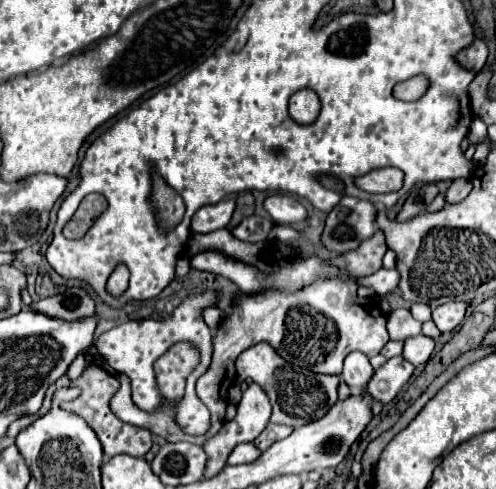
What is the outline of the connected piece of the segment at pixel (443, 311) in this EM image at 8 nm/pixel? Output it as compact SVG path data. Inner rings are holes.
M447 302L433 308L433 322L441 330L441 334L453 332L463 322L463 318L465 318L463 302Z

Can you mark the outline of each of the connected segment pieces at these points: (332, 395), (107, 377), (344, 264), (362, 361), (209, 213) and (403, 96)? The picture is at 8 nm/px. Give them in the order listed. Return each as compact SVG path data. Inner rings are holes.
M255 344L245 354L241 354L235 362L239 380L251 380L267 392L273 414L271 422L285 424L291 428L309 424L313 420L323 418L329 408L337 402L337 388L339 388L339 376L327 376L327 374L315 374L311 370L293 370L291 364L287 364L269 344Z
M89 364L89 366L83 370L83 374L81 374L79 378L75 378L75 380L71 380L71 378L67 378L67 376L61 376L57 382L53 382L53 384L49 386L47 394L45 394L45 400L43 400L41 410L39 410L37 414L33 414L33 416L23 416L23 418L15 420L15 422L9 426L7 436L9 436L9 438L15 438L25 426L29 426L33 420L37 420L39 416L43 416L45 412L49 412L49 408L51 408L51 396L53 396L53 392L55 392L55 388L59 388L59 386L63 386L63 384L71 384L71 386L77 386L77 388L79 388L79 386L81 386L79 382L87 382L87 384L83 386L83 388L85 388L85 390L83 390L83 396L79 396L79 398L73 400L73 402L63 404L63 408L69 410L69 412L75 412L75 414L79 414L79 416L83 416L83 418L87 420L87 424L95 430L97 438L101 440L105 458L111 458L111 456L117 456L117 454L129 454L129 456L133 454L133 456L143 458L143 456L151 450L151 446L153 446L151 432L145 430L145 428L129 426L129 424L125 424L125 422L117 420L117 416L113 416L113 412L109 410L109 400L111 400L113 392L117 392L119 380L115 380L115 376L111 376L109 372L105 372L105 370L103 370L101 366L97 366L97 364Z
M377 230L373 238L365 240L357 250L351 250L341 258L329 260L329 264L337 264L339 268L345 268L353 276L369 276L381 268L381 260L385 252L387 252L387 244L383 232Z
M351 352L345 358L345 366L343 366L343 374L341 376L343 376L343 382L353 392L359 392L371 380L373 366L369 364L369 358L365 358L361 352Z
M221 200L219 204L213 206L203 206L195 212L191 218L191 228L193 232L205 234L225 228L231 220L231 214L235 210L235 200Z
M415 76L411 80L405 80L405 82L397 84L393 94L399 100L417 100L419 96L423 96L425 90L427 90L427 78L425 76Z

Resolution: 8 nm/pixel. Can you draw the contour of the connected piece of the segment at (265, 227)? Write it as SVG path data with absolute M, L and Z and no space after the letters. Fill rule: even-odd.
M253 214L253 216L243 218L243 222L233 230L233 236L241 238L245 242L261 242L261 240L265 240L269 236L273 226L275 224L271 220L259 218L259 216Z

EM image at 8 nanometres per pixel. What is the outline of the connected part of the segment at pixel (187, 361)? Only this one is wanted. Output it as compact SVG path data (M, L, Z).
M189 342L173 344L159 360L155 360L155 380L161 396L177 399L184 395L185 378L199 364L199 350Z

